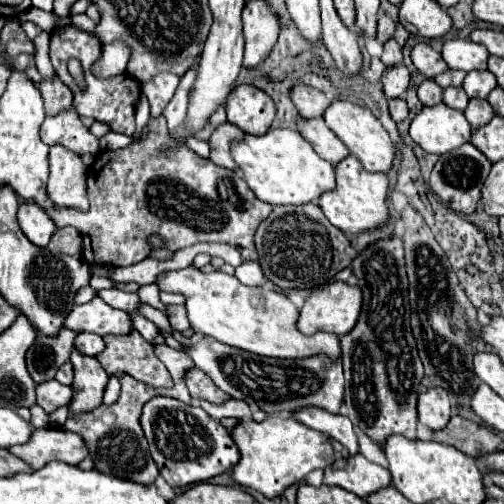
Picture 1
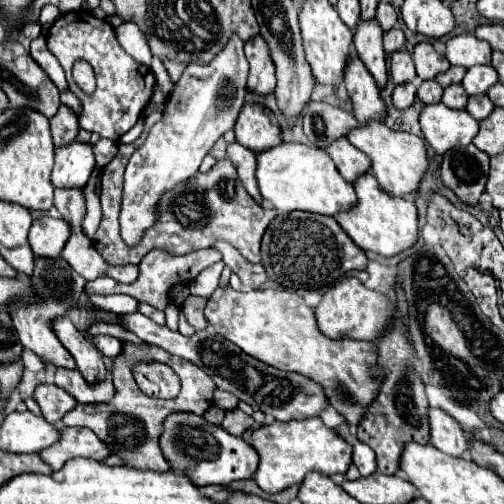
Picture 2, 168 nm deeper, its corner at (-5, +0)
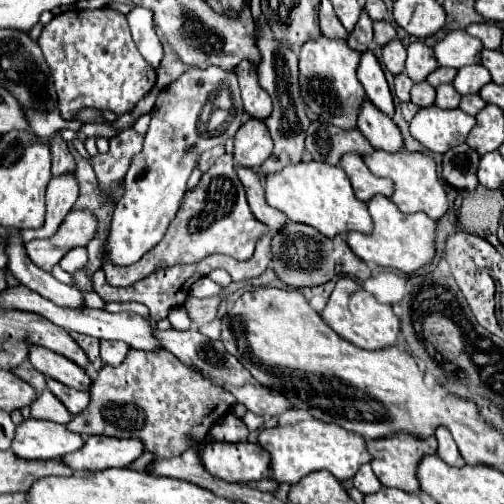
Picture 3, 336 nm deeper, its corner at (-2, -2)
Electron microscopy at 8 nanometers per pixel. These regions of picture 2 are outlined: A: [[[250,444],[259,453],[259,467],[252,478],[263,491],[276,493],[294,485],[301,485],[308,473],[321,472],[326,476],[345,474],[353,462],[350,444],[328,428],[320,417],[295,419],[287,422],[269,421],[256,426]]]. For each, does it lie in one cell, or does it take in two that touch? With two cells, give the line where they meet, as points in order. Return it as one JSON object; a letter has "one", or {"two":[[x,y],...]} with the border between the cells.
{"A":"one"}

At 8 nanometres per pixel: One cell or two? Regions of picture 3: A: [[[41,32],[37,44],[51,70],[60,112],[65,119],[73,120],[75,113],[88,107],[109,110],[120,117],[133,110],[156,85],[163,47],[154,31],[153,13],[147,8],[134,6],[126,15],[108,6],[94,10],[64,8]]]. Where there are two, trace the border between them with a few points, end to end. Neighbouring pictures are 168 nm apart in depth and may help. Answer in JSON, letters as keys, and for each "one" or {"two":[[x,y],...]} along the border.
{"A":{"two":[[125,15],[131,38],[141,57],[156,69]]}}

